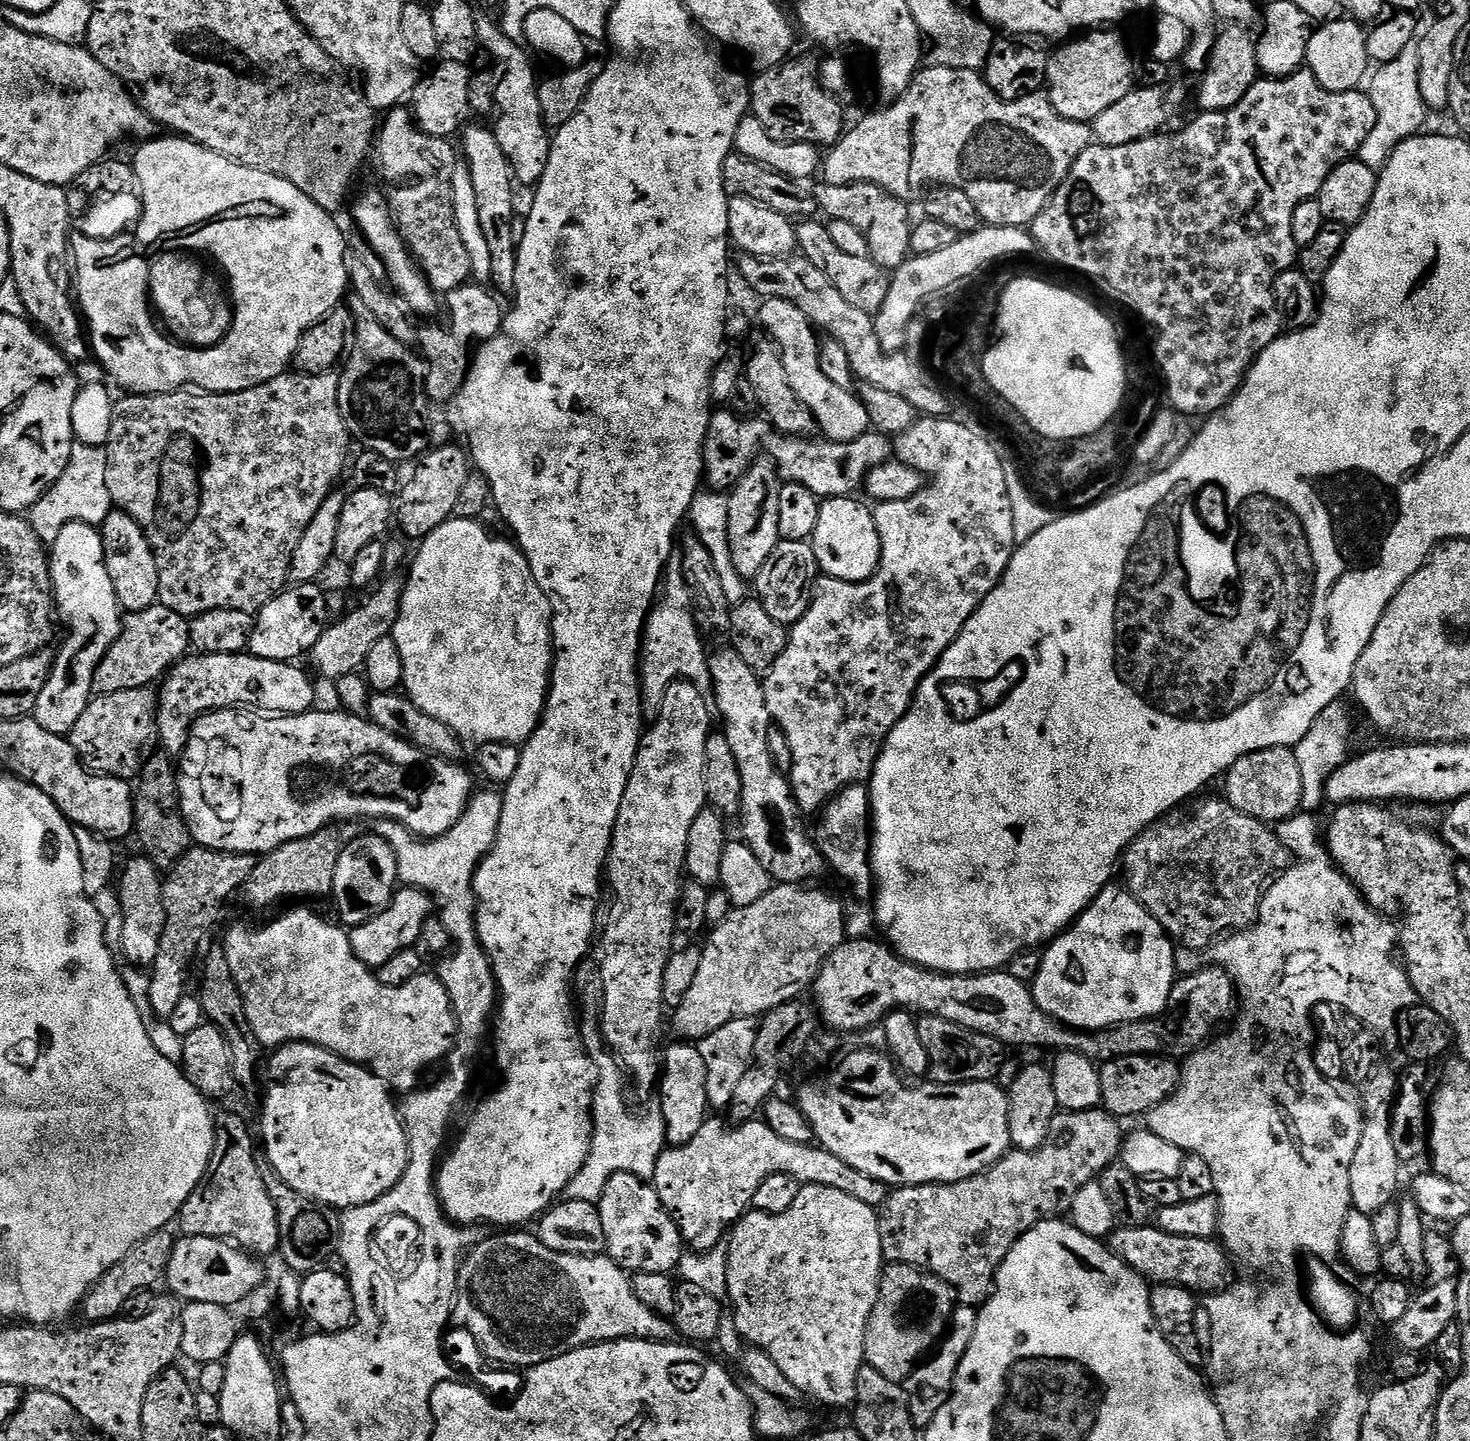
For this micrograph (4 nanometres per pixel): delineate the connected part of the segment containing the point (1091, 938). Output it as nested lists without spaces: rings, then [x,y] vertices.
[[[1116,887],[1103,888],[1098,898],[1094,898],[1094,902],[1076,919],[1076,923],[1065,928],[1043,949],[1040,969],[1030,985],[1037,1008],[1070,1028],[1099,1030],[1162,1014],[1172,993],[1172,985],[1178,979],[1177,949],[1168,931],[1127,887]]]

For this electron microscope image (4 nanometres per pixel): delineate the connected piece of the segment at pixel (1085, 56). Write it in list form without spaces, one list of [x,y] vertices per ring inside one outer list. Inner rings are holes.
[[[1088,30],[1081,40],[1064,44],[1048,57],[1046,91],[1052,108],[1067,120],[1091,122],[1114,102],[1126,98],[1136,84],[1136,64],[1128,44],[1116,30]]]

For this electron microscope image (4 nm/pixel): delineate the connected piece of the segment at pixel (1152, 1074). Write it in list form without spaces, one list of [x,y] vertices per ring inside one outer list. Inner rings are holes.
[[[1127,1056],[1105,1060],[1099,1065],[1102,1082],[1100,1103],[1104,1111],[1117,1118],[1140,1116],[1152,1111],[1164,1100],[1169,1100],[1180,1085],[1181,1065],[1166,1056]]]

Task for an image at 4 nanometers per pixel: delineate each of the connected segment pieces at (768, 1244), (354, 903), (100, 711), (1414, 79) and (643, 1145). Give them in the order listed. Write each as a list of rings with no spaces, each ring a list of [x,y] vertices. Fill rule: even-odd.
[[[805,1184],[801,1187],[794,1206],[782,1214],[766,1214],[755,1210],[749,1211],[740,1217],[731,1229],[726,1240],[728,1249],[728,1265],[726,1266],[726,1282],[729,1283],[729,1296],[731,1311],[736,1313],[737,1328],[741,1338],[753,1348],[766,1350],[774,1363],[794,1382],[794,1386],[808,1399],[817,1400],[820,1404],[829,1404],[832,1408],[844,1408],[855,1405],[856,1391],[858,1390],[858,1370],[865,1367],[864,1339],[866,1326],[870,1314],[874,1310],[874,1302],[878,1298],[880,1289],[880,1273],[886,1267],[882,1254],[882,1234],[878,1234],[877,1209],[866,1206],[866,1202],[857,1202],[850,1198],[850,1194],[842,1194],[842,1190],[830,1190],[830,1186],[814,1186]]]
[[[367,835],[341,849],[332,883],[332,899],[336,902],[340,922],[350,928],[362,925],[386,910],[399,883],[393,847],[380,836]]]
[[[151,687],[118,690],[118,694],[96,696],[88,703],[86,710],[82,710],[82,718],[74,722],[66,739],[91,772],[116,776],[119,780],[135,781],[153,747],[151,744],[157,739],[157,699],[157,693]]]
[[[1405,43],[1402,54],[1394,58],[1394,62],[1381,64],[1371,73],[1372,88],[1370,95],[1372,105],[1376,111],[1376,125],[1374,130],[1362,142],[1358,158],[1366,166],[1377,170],[1383,169],[1392,157],[1393,150],[1401,142],[1409,140],[1412,136],[1421,131],[1426,117],[1426,109],[1422,102],[1422,90],[1418,90],[1418,54],[1415,43]]]
[[[599,1019],[583,1021],[582,1035],[584,1047],[600,1071],[600,1082],[592,1100],[592,1149],[582,1170],[578,1170],[576,1177],[568,1183],[566,1196],[570,1200],[599,1205],[602,1190],[614,1174],[625,1172],[639,1176],[645,1182],[651,1181],[658,1158],[666,1147],[664,1119],[658,1110],[635,1116],[628,1109],[628,1100],[624,1097],[626,1073],[611,1051],[606,1050],[604,1037],[600,1035]]]

